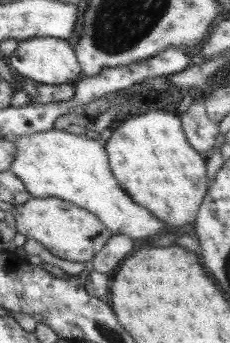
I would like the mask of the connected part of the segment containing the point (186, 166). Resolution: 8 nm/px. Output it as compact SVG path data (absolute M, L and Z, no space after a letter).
M159 109L141 115L133 113L132 118L124 120L122 125L112 131L111 137L104 142L104 149L107 152L111 174L115 175L117 184L127 191L127 195L135 199L135 203L145 207L151 216L168 227L178 228L193 224L208 191L207 159L189 145L180 119Z

